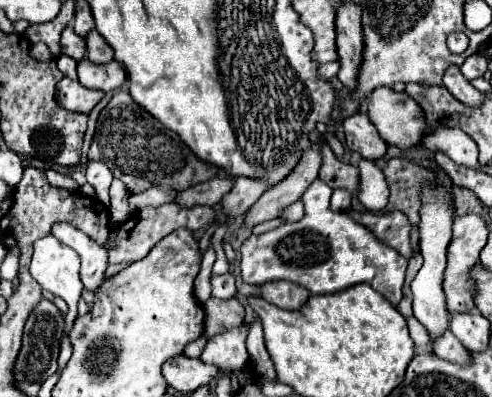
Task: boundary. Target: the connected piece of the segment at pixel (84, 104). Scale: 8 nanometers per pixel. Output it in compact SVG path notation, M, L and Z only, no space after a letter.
M62 78L56 86L56 100L62 108L70 112L82 112L90 114L90 110L104 98L102 92L90 90L80 86L78 82L72 82L70 78Z

